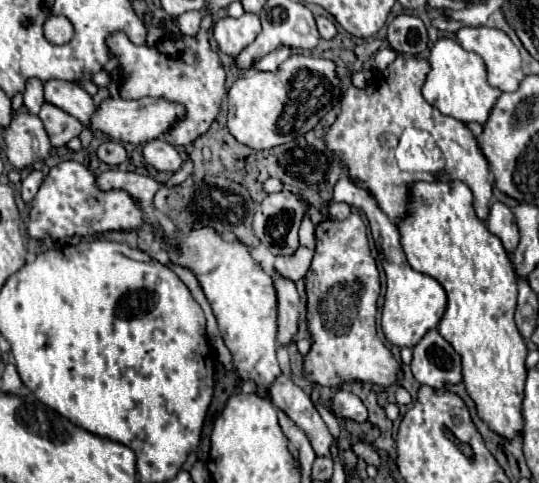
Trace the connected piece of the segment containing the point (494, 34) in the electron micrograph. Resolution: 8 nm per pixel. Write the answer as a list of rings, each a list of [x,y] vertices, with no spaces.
[[[462,27],[456,31],[458,43],[478,53],[488,69],[488,83],[500,91],[516,91],[522,79],[520,51],[500,29]]]

